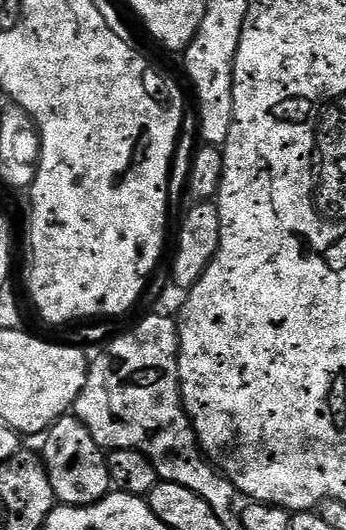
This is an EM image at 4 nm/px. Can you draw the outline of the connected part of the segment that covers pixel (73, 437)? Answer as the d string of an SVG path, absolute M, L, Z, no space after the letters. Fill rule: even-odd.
M75 416L55 420L43 435L45 471L51 480L54 499L62 506L90 506L110 493L109 473L105 463L106 451L87 432L85 425Z

